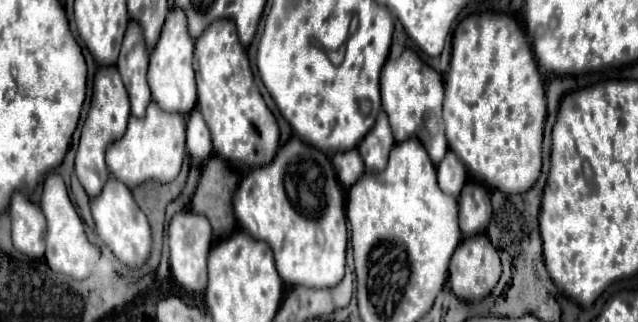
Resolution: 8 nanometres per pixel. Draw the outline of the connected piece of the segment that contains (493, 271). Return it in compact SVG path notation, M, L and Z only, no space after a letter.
M481 234L481 236L463 238L463 242L455 250L455 254L451 258L451 264L449 264L449 286L451 286L453 294L461 300L467 300L467 302L481 300L495 288L499 276L501 276L499 254L495 252L495 248L487 240L487 236Z

